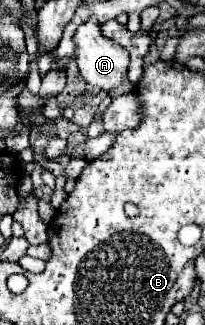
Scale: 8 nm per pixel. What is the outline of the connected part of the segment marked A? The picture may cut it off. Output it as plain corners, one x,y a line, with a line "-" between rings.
90,16
84,24
78,26
78,30
74,32
74,42
76,42
76,64
80,68
80,74
82,78
92,84
92,86
98,86
102,90
112,90
116,88
124,78
126,78
126,72
128,72
128,52
118,46
118,42
112,42
110,38
106,38
102,34
102,28
100,28
100,22

